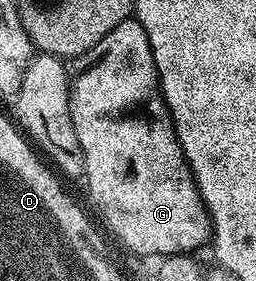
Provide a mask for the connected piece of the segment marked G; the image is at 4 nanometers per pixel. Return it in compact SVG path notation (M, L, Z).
M128 19L117 23L101 43L97 43L92 49L84 53L81 58L82 64L87 64L87 69L83 69L79 74L74 74L71 83L71 118L73 119L73 131L77 131L77 143L81 143L83 152L83 172L87 189L91 192L91 201L99 208L102 224L124 245L127 249L132 249L135 253L144 253L147 257L158 258L160 255L170 255L173 253L194 254L194 249L199 249L203 244L212 240L211 217L207 213L205 203L199 194L197 183L191 174L189 163L181 151L181 143L175 134L175 128L171 122L171 116L167 110L166 103L163 102L159 92L159 76L157 67L153 63L153 51L149 47L149 35L145 35L145 27L137 19Z

